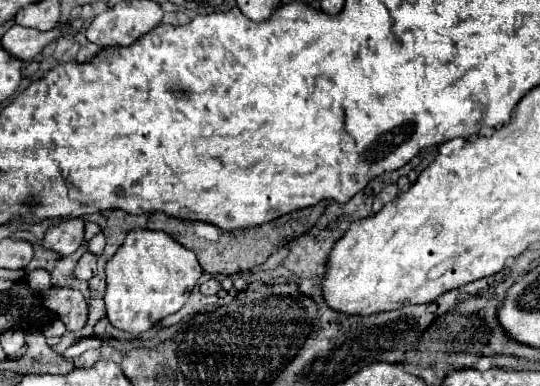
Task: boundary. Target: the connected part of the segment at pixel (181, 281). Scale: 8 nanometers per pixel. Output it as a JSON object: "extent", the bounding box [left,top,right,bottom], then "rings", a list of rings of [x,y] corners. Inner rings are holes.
{"extent":[106,232,202,336],"rings":[[[128,232],[124,244],[106,264],[106,318],[114,328],[138,336],[154,328],[162,318],[178,312],[200,276],[202,268],[194,252],[164,232]]]}

